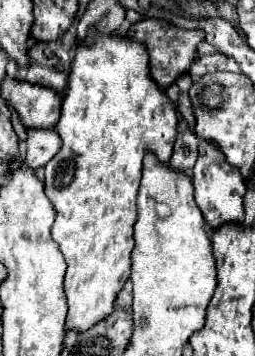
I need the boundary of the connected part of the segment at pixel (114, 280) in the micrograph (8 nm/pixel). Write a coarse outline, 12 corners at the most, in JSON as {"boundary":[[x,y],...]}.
{"boundary":[[120,34],[78,46],[46,164],[66,332],[130,276],[178,112]]}

